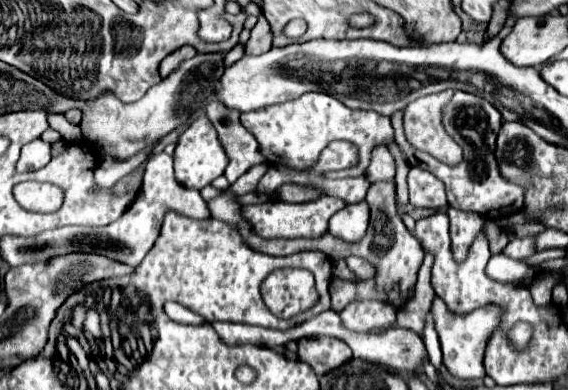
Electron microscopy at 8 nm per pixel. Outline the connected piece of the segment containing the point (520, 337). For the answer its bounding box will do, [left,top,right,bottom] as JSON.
[507,321,533,351]

